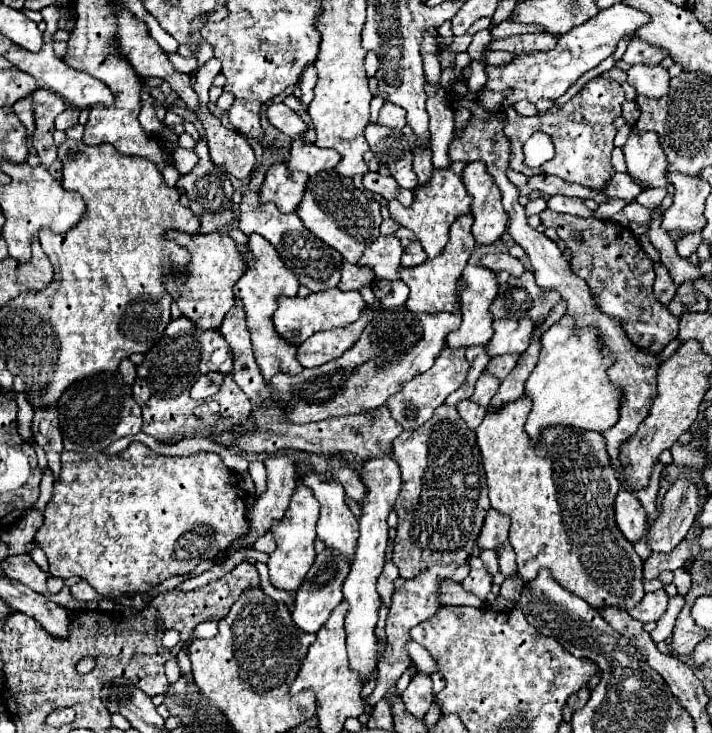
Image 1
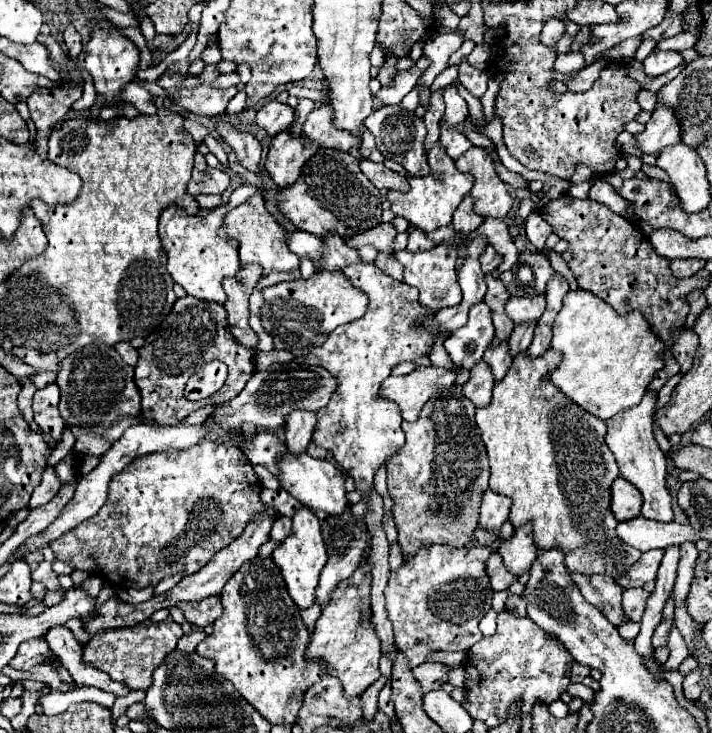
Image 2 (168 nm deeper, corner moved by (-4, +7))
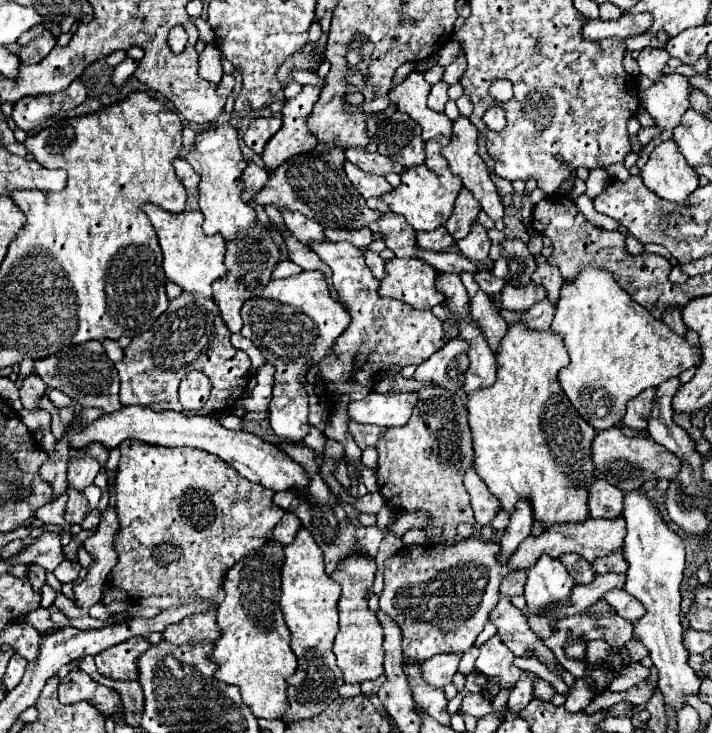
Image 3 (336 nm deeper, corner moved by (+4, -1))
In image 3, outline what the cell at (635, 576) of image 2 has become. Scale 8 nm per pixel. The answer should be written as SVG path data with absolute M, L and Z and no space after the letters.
M605 573L605 575L595 575L595 579L589 585L575 585L571 591L571 605L565 603L563 607L553 607L549 609L551 615L555 617L567 617L585 611L591 607L595 601L599 601L607 591L611 589L625 589L625 579L627 575L619 573Z

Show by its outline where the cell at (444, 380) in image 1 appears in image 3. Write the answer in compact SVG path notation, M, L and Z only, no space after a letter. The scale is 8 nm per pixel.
M371 391L365 399L349 403L349 419L379 427L399 427L409 421L417 401L419 401L417 391L411 393Z

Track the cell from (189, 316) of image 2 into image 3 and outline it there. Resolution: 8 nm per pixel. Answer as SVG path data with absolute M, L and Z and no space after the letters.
M181 293L177 299L171 299L169 309L153 323L153 327L149 331L145 331L143 335L137 335L129 343L129 347L125 349L125 359L115 365L119 379L121 379L121 403L123 405L137 405L137 407L159 405L161 409L169 409L182 412L186 416L192 416L190 412L194 411L185 410L179 403L178 389L181 379L191 369L199 369L199 371L207 373L211 377L211 383L213 383L211 397L205 403L205 407L201 409L201 415L211 415L211 411L229 411L231 407L235 407L235 403L245 393L247 381L249 381L249 367L251 367L247 353L235 349L231 345L229 337L231 337L231 333L225 327L223 319L219 315L217 303L211 297Z

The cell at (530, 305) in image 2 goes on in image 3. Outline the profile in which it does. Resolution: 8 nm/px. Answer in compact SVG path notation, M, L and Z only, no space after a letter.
M529 283L527 287L507 285L501 293L501 307L507 311L527 311L545 297L545 289L535 283Z

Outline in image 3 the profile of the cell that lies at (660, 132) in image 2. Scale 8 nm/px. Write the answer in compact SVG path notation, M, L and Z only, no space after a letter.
M669 73L651 89L641 93L641 105L649 111L661 133L677 127L681 115L689 109L689 81L683 75Z

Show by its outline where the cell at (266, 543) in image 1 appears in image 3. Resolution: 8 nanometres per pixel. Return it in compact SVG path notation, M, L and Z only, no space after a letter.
M285 513L281 523L277 523L277 527L273 529L273 541L281 545L289 545L295 539L295 533L299 527L301 527L299 519L293 513Z

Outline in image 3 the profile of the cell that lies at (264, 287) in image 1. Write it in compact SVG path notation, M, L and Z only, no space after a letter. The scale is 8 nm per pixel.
M219 125L197 135L193 149L185 155L191 167L201 175L199 187L199 207L205 215L203 231L205 235L223 235L233 241L241 231L251 231L257 223L255 209L243 201L243 181L241 173L245 169L245 159L239 149L237 129L233 125Z

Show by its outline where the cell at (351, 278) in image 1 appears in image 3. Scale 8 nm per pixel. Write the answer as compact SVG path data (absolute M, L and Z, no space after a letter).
M283 211L283 219L285 219L285 225L287 229L293 233L293 237L309 249L309 243L323 243L325 241L325 233L323 233L323 227L313 221L313 219L307 219L305 215L297 213L297 211Z

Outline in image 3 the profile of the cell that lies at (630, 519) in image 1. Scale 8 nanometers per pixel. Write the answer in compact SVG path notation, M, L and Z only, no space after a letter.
M597 479L589 487L589 515L595 519L617 519L623 511L623 491Z

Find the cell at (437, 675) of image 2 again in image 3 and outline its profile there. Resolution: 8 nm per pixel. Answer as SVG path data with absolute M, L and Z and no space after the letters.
M435 655L433 659L423 663L421 677L425 679L427 685L445 689L451 683L453 675L457 673L459 659L461 659L461 655Z

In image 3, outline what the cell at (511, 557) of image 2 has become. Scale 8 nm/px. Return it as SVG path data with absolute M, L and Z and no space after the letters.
M521 499L501 537L501 543L499 543L501 551L497 555L497 561L507 563L511 559L511 555L517 551L519 543L531 535L531 527L533 527L533 511L529 507L529 501Z

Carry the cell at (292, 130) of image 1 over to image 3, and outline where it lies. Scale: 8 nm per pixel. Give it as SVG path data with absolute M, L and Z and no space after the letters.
M259 117L259 119L255 119L249 125L249 129L243 135L243 141L255 153L261 153L263 147L265 147L265 143L281 129L281 125L283 125L283 121L277 119L277 117L267 117L267 119L265 117Z

